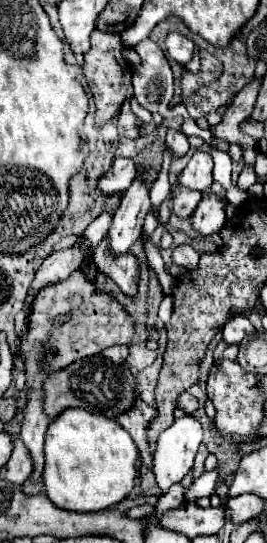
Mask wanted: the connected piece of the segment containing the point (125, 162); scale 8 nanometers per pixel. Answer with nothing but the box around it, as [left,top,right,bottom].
[96,158,136,194]

